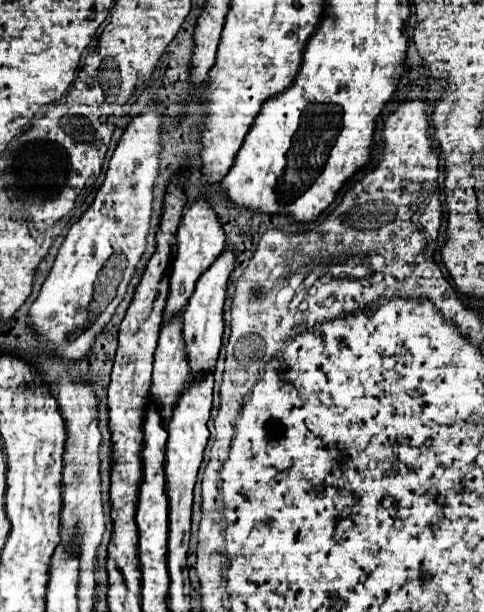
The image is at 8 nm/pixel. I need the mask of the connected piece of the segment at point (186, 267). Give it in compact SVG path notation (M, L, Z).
M197 198L189 210L185 212L179 230L177 230L177 256L171 262L171 278L169 278L169 298L165 304L163 318L173 316L181 312L187 304L187 300L193 294L197 278L215 262L215 258L221 254L225 246L225 232L221 226L221 220L217 218L217 212L207 198Z

